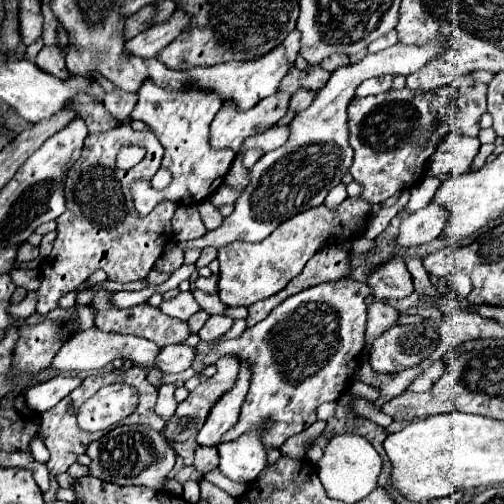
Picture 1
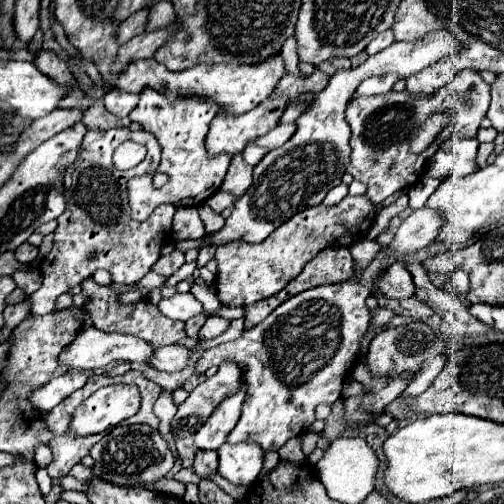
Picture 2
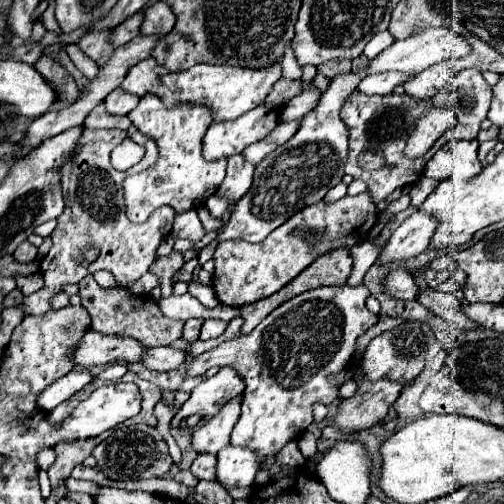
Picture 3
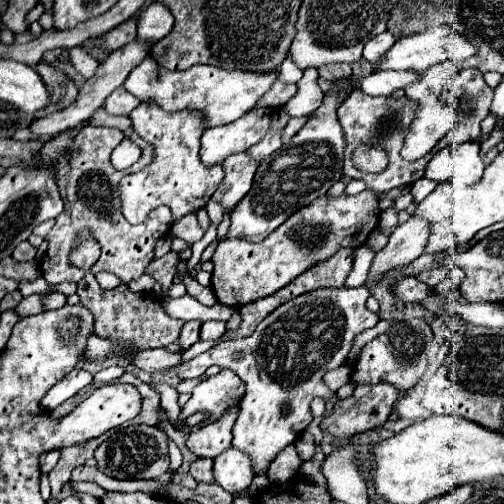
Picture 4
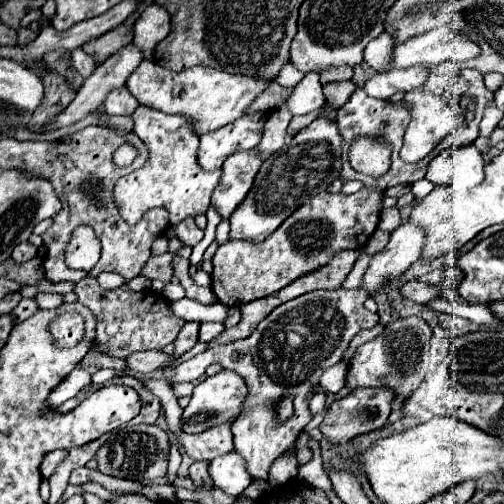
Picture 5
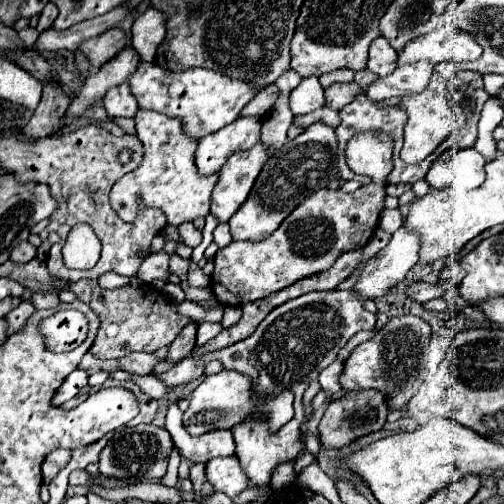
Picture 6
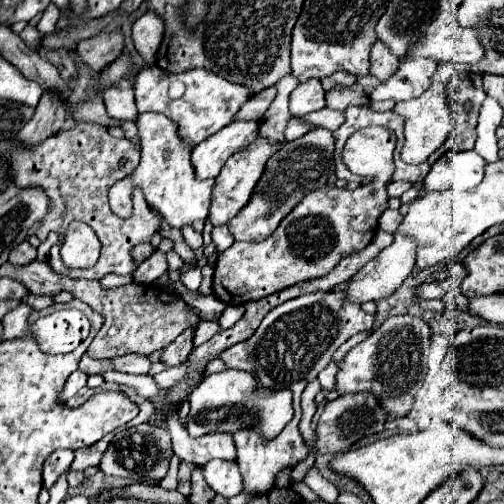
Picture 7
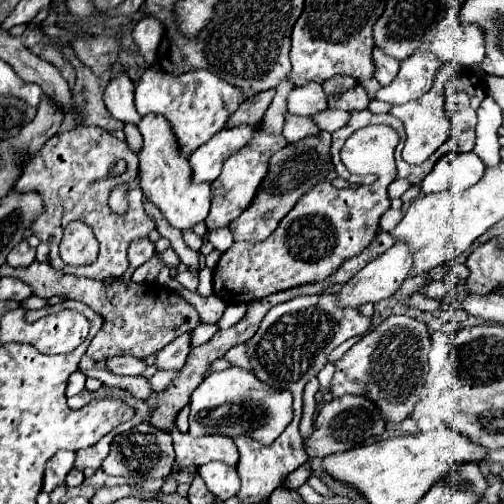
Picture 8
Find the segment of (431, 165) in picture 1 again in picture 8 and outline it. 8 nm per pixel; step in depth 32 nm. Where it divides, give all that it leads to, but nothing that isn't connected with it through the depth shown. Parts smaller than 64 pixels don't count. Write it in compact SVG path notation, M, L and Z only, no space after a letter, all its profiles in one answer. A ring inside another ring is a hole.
M474 152L464 154L444 154L432 172L422 180L422 190L426 194L430 192L442 192L442 190L466 190L478 184L484 176L484 162Z

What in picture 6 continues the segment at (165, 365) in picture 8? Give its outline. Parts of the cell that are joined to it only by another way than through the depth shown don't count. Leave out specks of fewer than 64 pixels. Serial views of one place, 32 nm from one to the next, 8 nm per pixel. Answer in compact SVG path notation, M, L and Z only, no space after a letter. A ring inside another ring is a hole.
M192 322L192 324L188 324L184 328L184 332L178 334L178 338L170 346L170 352L166 354L168 362L176 364L176 362L180 362L182 358L186 358L192 352L192 348L196 346L196 330L198 330L198 324Z

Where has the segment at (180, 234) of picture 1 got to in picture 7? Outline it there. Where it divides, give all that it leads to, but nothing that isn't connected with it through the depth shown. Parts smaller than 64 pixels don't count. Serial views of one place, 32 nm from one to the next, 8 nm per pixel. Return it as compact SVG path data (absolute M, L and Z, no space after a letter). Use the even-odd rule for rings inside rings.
M182 226L182 236L184 236L184 242L186 242L190 248L202 246L202 234L196 232L192 226Z

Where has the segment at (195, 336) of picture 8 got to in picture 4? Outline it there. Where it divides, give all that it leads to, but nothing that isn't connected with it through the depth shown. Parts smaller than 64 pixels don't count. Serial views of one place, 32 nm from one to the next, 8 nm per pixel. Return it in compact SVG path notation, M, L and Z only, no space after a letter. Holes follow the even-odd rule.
M204 322L202 330L200 330L200 340L218 340L222 334L226 332L226 322Z

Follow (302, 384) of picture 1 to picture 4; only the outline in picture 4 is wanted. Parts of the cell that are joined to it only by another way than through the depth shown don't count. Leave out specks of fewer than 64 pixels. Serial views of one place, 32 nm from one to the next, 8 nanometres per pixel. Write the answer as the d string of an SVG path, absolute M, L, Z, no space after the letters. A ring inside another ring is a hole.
M367 286L358 288L318 288L306 294L300 294L286 304L278 306L250 336L246 338L234 338L220 342L212 350L184 362L178 366L178 376L204 376L208 366L222 366L234 370L238 376L242 376L246 384L246 396L242 398L240 416L232 428L232 446L248 452L254 460L256 474L266 472L268 464L276 458L276 454L296 442L296 438L304 432L304 428L312 422L312 410L310 402L314 398L330 400L336 396L334 390L330 390L324 382L324 374L328 370L340 368L350 354L350 344L354 338L364 330L374 327L380 320L378 314L370 312L366 308L366 301L370 296Z

